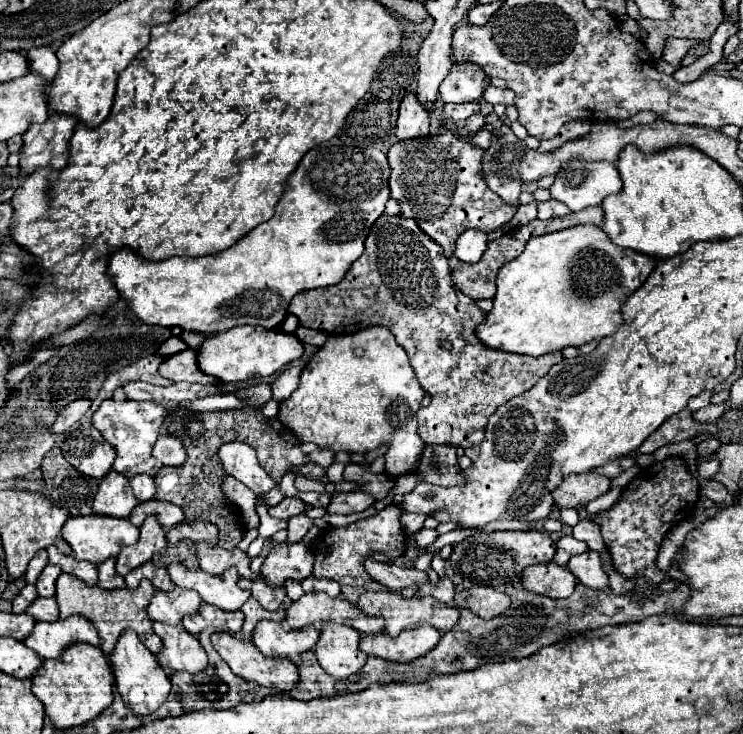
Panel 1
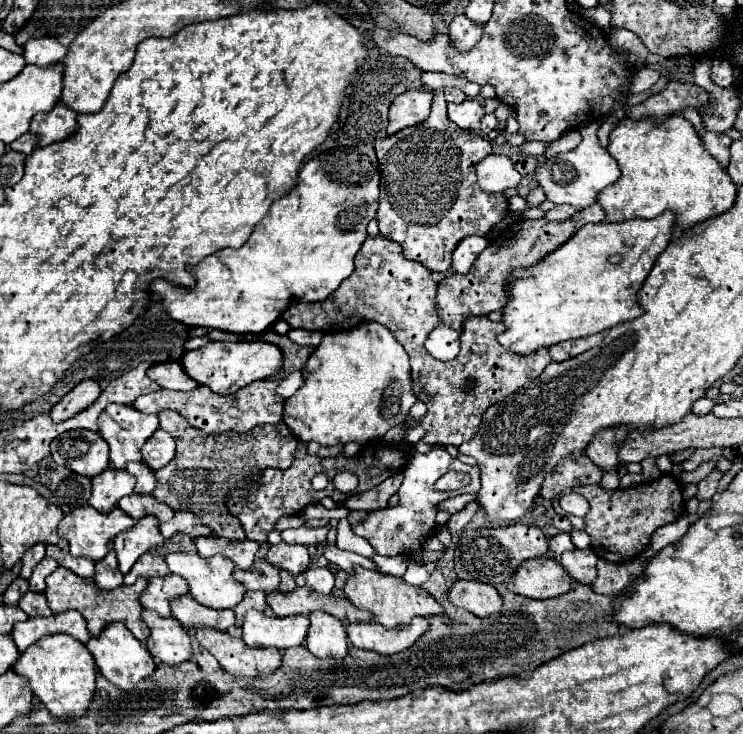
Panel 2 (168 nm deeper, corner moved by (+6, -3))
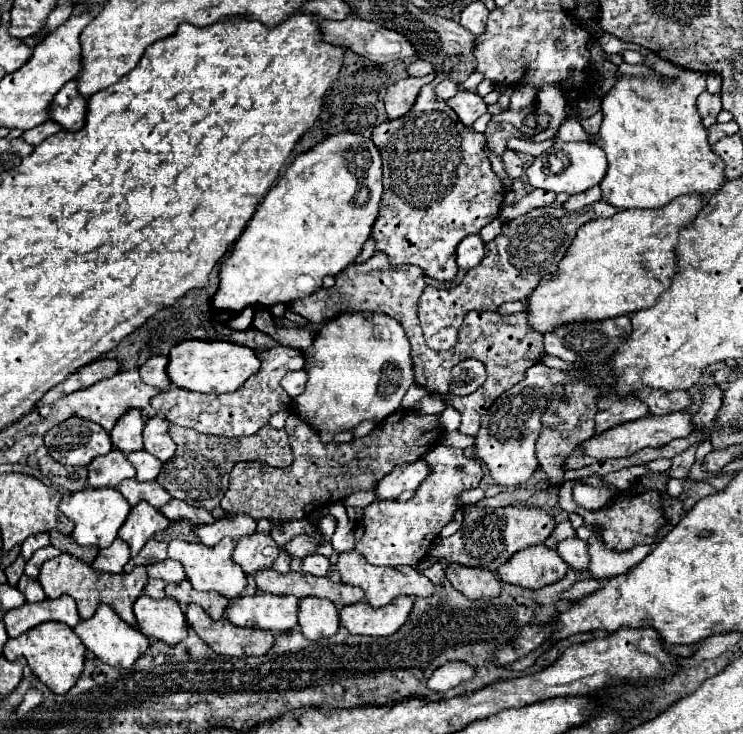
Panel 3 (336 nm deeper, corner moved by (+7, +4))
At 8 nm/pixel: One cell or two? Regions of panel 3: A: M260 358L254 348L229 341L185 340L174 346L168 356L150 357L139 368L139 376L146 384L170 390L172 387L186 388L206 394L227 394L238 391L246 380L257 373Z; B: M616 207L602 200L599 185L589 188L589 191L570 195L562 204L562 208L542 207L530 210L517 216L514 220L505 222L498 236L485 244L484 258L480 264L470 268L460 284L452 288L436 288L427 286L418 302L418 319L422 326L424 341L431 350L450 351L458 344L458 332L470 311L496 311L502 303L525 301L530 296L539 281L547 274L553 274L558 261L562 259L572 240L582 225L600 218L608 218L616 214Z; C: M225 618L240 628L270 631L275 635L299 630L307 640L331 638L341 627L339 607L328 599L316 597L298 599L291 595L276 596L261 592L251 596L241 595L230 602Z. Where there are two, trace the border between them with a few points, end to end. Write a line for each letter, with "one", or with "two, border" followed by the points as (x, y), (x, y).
A: two, border (168, 356), (166, 370), (173, 386)
B: two, border (601, 199), (585, 208), (574, 211), (561, 208)
C: two, border (299, 599), (297, 606), (298, 629)

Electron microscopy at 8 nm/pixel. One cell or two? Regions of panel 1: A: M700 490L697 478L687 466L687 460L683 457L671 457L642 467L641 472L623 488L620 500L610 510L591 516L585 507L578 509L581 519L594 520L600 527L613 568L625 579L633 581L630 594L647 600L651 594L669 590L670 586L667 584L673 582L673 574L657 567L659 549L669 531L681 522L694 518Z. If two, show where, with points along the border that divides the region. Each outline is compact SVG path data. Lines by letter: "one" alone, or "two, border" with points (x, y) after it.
A: one

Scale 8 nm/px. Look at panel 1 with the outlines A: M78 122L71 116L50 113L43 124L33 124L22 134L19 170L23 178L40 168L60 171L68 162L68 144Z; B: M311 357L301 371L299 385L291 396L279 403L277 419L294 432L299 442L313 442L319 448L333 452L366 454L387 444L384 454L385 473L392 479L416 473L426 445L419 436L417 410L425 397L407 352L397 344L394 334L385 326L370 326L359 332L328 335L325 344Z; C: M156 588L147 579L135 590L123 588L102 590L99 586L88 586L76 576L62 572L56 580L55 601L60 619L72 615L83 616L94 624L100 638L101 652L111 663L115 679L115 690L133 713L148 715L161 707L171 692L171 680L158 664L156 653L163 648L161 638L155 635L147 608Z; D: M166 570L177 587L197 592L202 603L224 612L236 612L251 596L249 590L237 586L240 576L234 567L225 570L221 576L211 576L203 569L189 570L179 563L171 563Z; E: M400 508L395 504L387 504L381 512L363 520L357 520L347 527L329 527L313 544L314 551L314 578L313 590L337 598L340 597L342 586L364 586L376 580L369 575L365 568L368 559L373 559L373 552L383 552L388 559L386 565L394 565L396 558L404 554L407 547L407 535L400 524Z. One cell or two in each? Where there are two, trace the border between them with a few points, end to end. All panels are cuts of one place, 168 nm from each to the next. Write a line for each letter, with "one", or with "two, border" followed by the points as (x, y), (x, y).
A: one
B: one
C: two, border (155, 655), (140, 642), (134, 631), (129, 628), (120, 635), (111, 653), (107, 656)
D: one
E: two, border (315, 577), (333, 579), (341, 586)

